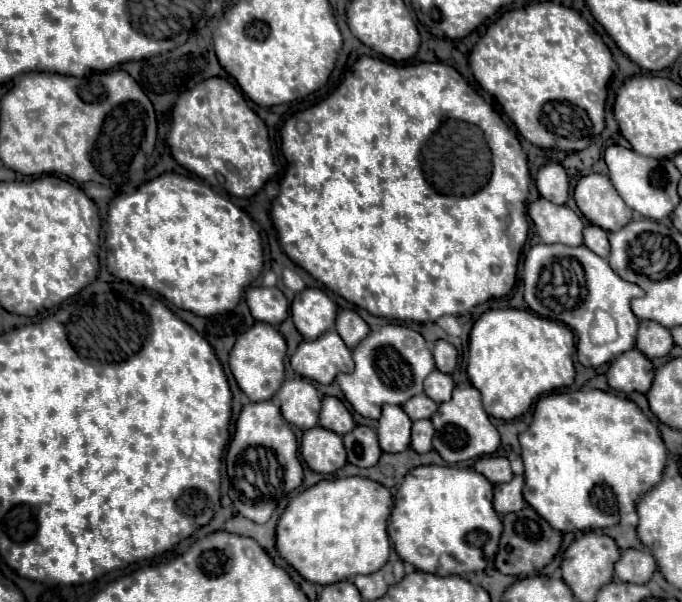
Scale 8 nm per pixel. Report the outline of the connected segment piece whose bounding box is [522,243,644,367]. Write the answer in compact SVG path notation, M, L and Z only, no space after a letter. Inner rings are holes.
M546 243L534 245L524 259L522 281L524 281L524 301L532 311L536 311L538 315L542 315L546 319L566 323L568 327L572 327L578 333L576 347L578 347L578 361L582 365L600 367L600 365L608 363L610 359L614 359L616 355L624 353L626 349L634 347L638 319L630 309L630 301L634 297L642 297L644 291L638 285L620 279L610 269L608 261L598 257L596 253L592 253L588 247L584 247L584 245L566 247L566 245L546 245ZM562 279L576 281L576 285L580 289L578 297L570 295L570 287ZM596 309L602 309L614 317L616 329L618 329L616 341L606 343L606 345L594 345L590 341L588 331L590 331L590 323L594 319Z

